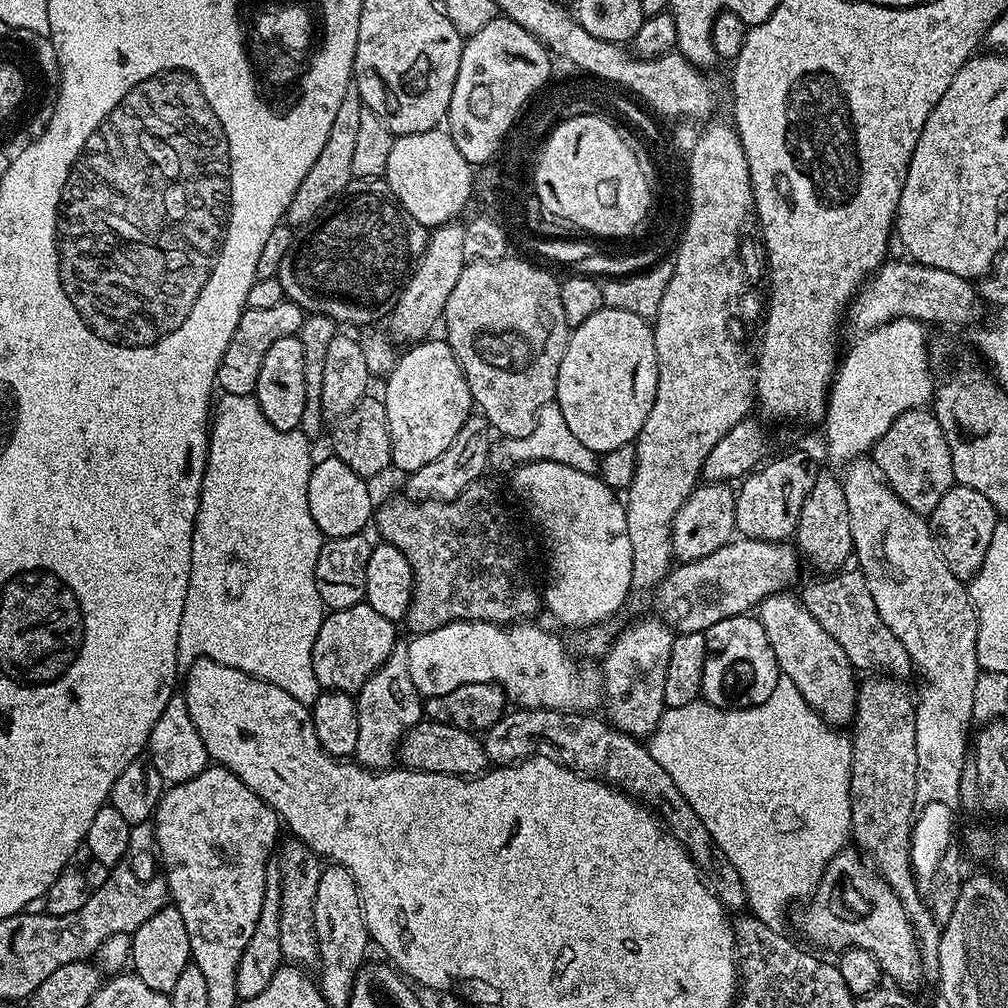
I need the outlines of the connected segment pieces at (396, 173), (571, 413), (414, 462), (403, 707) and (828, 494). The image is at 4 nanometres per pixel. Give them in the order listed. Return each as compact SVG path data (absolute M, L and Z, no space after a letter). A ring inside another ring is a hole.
M431 128L426 130L422 134L406 134L405 136L395 137L390 146L390 162L386 162L386 170L384 171L383 179L388 185L393 194L396 195L396 201L401 204L405 210L407 210L415 220L429 230L437 228L440 224L450 224L457 219L456 216L463 208L469 207L470 201L473 199L472 182L474 179L474 168L473 165L469 164L466 158L462 158L462 150L458 150L458 146L454 146L452 137L448 135L447 131L441 130L440 128Z
M602 307L586 322L575 325L568 337L568 345L562 354L562 366L558 366L558 386L555 403L566 418L566 426L582 446L591 452L603 454L618 450L618 446L632 444L650 414L650 406L656 397L658 386L658 362L654 346L653 325L630 310L614 310Z
M425 338L413 343L409 347L412 349L401 360L399 357L393 363L391 372L386 376L388 385L382 393L386 418L390 426L391 467L397 468L401 474L417 472L419 468L426 466L426 462L434 462L434 458L438 458L438 454L442 454L446 446L450 446L450 442L458 438L458 430L462 430L462 426L474 412L470 386L466 386L466 378L462 374L462 366L454 350L448 345L447 339L432 339Z
M398 642L392 648L390 658L354 696L358 706L358 746L355 763L363 768L383 770L397 763L400 744L408 731L424 716L424 705L420 691L410 678L407 643Z
M817 471L814 486L802 502L802 514L794 537L795 547L805 561L808 560L820 574L832 574L843 569L853 555L852 535L850 534L850 510L846 510L846 490L843 479L832 472Z

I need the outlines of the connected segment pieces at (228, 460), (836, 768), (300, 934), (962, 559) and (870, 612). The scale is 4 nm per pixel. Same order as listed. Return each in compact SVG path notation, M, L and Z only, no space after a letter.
M223 393L215 401L214 415L210 420L210 435L208 437L208 461L204 467L202 490L200 491L200 509L196 515L196 525L192 531L192 549L190 550L190 582L186 590L186 602L182 606L182 622L178 626L177 657L181 661L191 662L201 658L222 662L222 666L242 670L255 680L270 682L270 686L278 686L278 690L286 690L290 698L298 698L298 702L306 705L313 704L321 694L318 678L314 678L312 651L314 638L318 638L318 630L322 626L326 609L318 594L316 585L316 563L320 547L324 545L325 537L320 535L314 518L310 518L310 474L314 463L309 437L299 430L287 432L278 430L278 426L270 426L270 418L262 414L262 406L258 406L255 395Z
M781 675L770 698L752 708L719 708L707 702L665 708L658 726L647 737L646 746L654 762L674 778L674 786L682 790L682 798L694 806L694 814L702 818L702 826L710 830L710 838L714 838L734 870L738 870L751 915L771 928L785 927L784 911L795 900L811 897L826 866L844 851L852 835L852 741L840 732L843 731L826 723L808 705L790 678Z
M295 838L286 840L283 841L278 852L280 865L280 955L289 964L295 964L296 967L305 970L312 970L320 963L318 938L314 934L314 893L318 891L322 860L300 840Z
M956 484L949 492L942 494L942 502L938 502L930 513L930 523L940 557L946 566L950 566L959 580L973 580L982 566L982 558L986 558L986 550L990 550L990 538L994 538L994 526L998 523L996 508L990 506L990 501L983 494L978 494L978 490Z
M840 570L827 578L820 578L817 584L809 586L802 592L806 610L818 620L818 626L846 650L846 658L850 658L853 668L863 670L883 670L896 678L908 678L914 669L910 654L906 654L906 646L894 638L890 626L882 622L878 610L874 606L874 598L870 598L870 586L866 586L864 573L859 570Z

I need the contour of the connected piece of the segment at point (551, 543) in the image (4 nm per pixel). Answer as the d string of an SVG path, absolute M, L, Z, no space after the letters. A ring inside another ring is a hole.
M529 460L521 463L512 472L512 488L520 495L522 503L528 507L528 512L532 515L534 523L540 527L540 532L544 535L544 548L548 551L548 585L542 588L542 604L548 612L560 624L570 624L576 628L579 624L583 626L600 626L608 620L620 607L624 604L624 599L630 596L632 592L632 575L630 574L630 530L626 530L626 514L624 506L619 496L613 489L605 486L599 475L583 472L582 470L574 470L574 466L566 466L562 462L550 462L549 460Z

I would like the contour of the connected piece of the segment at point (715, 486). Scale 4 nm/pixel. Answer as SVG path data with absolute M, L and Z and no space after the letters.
M700 482L672 523L672 555L682 564L706 558L706 554L714 554L714 550L729 544L736 535L736 492L733 485L728 482Z

